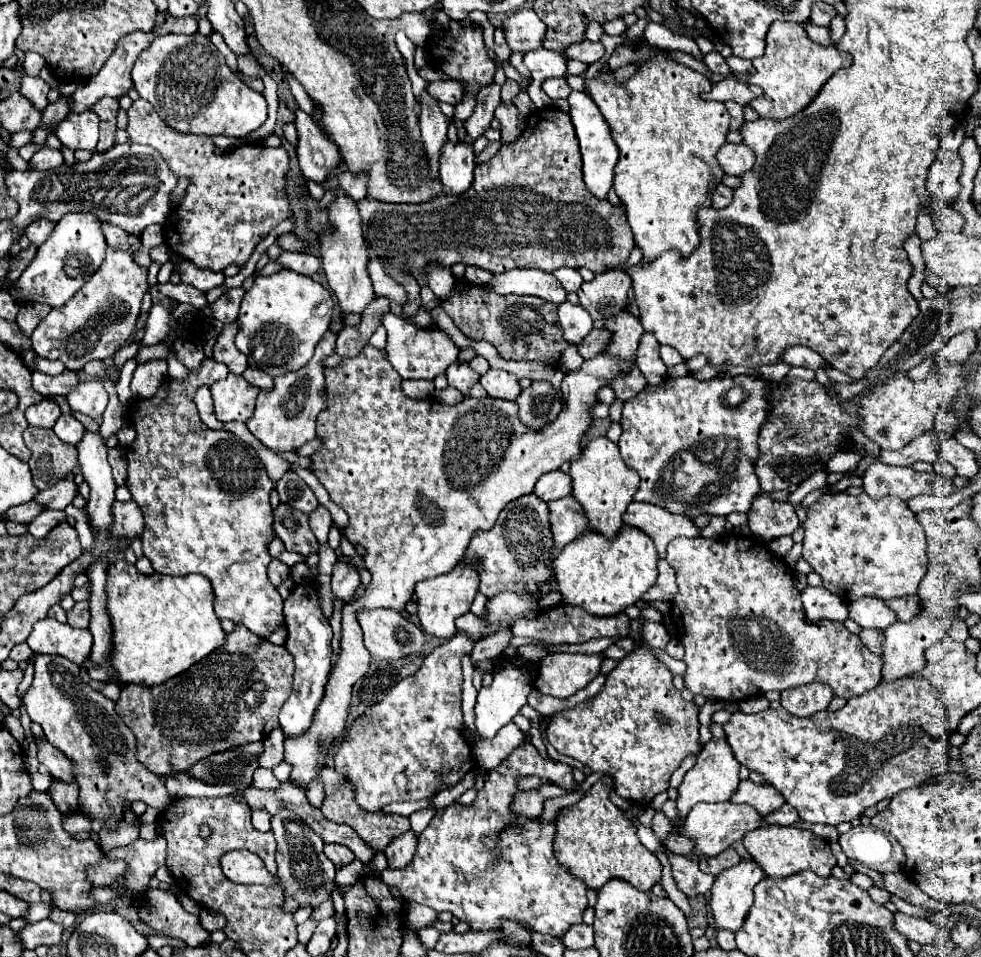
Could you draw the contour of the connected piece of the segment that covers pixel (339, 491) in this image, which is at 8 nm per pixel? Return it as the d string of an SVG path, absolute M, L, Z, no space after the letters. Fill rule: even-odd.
M624 311L614 319L608 319L606 327L614 333L612 347L608 347L608 351L596 355L594 359L584 361L578 371L566 373L562 381L566 409L562 409L558 419L546 425L542 431L532 431L518 421L518 405L514 401L494 397L482 401L474 397L464 397L456 405L446 405L436 397L406 397L400 389L402 379L388 363L386 353L372 345L366 345L364 351L354 359L342 359L336 369L326 369L328 407L318 415L318 437L324 443L322 449L310 457L314 461L312 471L330 493L330 499L350 515L350 525L344 531L350 543L358 543L366 549L362 559L372 575L372 581L364 589L362 597L346 603L342 609L342 651L330 671L324 699L316 709L316 715L312 717L312 727L308 727L304 735L296 735L296 739L284 741L284 761L292 765L290 781L296 787L308 789L308 785L324 769L330 749L346 729L352 687L368 673L372 655L368 655L368 649L364 647L364 637L360 635L360 623L356 619L358 611L378 607L402 611L414 593L414 583L444 575L464 559L464 551L468 549L474 531L492 529L500 511L510 501L532 493L536 481L544 473L556 471L564 461L574 461L580 457L582 435L592 421L588 409L596 403L596 391L608 385L614 375L618 375L620 371L624 373L634 365L636 349L644 333L640 321L632 313Z

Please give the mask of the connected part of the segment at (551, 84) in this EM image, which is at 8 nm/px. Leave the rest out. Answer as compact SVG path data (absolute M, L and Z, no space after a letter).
M554 77L554 79L546 79L544 81L544 87L542 87L544 91L546 91L546 95L550 97L550 99L568 99L568 95L572 93L572 89L568 87L568 83L566 83L566 79L564 77Z

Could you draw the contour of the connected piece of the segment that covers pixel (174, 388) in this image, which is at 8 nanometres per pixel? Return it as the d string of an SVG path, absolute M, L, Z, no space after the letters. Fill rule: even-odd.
M204 359L202 367L198 373L190 371L190 377L186 381L174 381L174 379L166 379L164 385L158 389L158 393L150 399L136 399L132 403L132 425L138 431L136 439L126 447L126 461L128 461L128 477L126 477L126 487L132 493L132 499L138 503L138 507L142 509L144 515L144 533L142 533L142 545L144 545L144 555L152 561L152 567L156 573L162 575L188 575L188 573L200 573L204 577L210 579L214 593L216 593L216 615L220 619L230 619L234 623L246 625L254 635L260 635L260 639L268 639L274 631L284 627L284 615L282 615L282 607L284 601L278 593L276 587L272 587L266 567L270 563L270 553L268 553L268 545L274 539L274 529L272 529L272 507L270 507L270 489L274 487L274 481L268 477L266 467L262 463L262 459L258 457L258 453L246 445L244 441L240 441L236 435L232 435L230 431L214 431L208 429L198 415L198 409L194 405L194 393L200 385L212 385L218 379L224 379L228 375L228 367L224 367L224 363L212 361L212 359Z

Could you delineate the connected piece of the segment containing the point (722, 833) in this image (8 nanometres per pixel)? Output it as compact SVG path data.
M732 801L698 803L696 809L692 809L688 819L684 821L684 835L692 837L696 843L696 851L690 855L690 859L698 861L698 857L714 857L722 853L734 841L742 839L748 831L760 827L760 823L762 823L760 813L756 813L756 809L752 809L750 805L736 805Z

